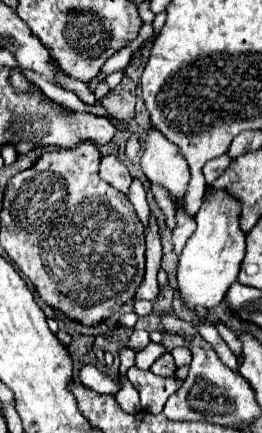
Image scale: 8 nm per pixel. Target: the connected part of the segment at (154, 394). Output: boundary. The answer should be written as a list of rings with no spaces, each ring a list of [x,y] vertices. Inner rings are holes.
[[[132,366],[128,370],[128,380],[130,384],[138,390],[140,394],[140,404],[144,412],[152,412],[152,414],[160,414],[162,406],[166,404],[168,396],[174,394],[182,382],[178,382],[176,378],[162,378],[152,374],[150,370],[138,370],[136,366]]]

